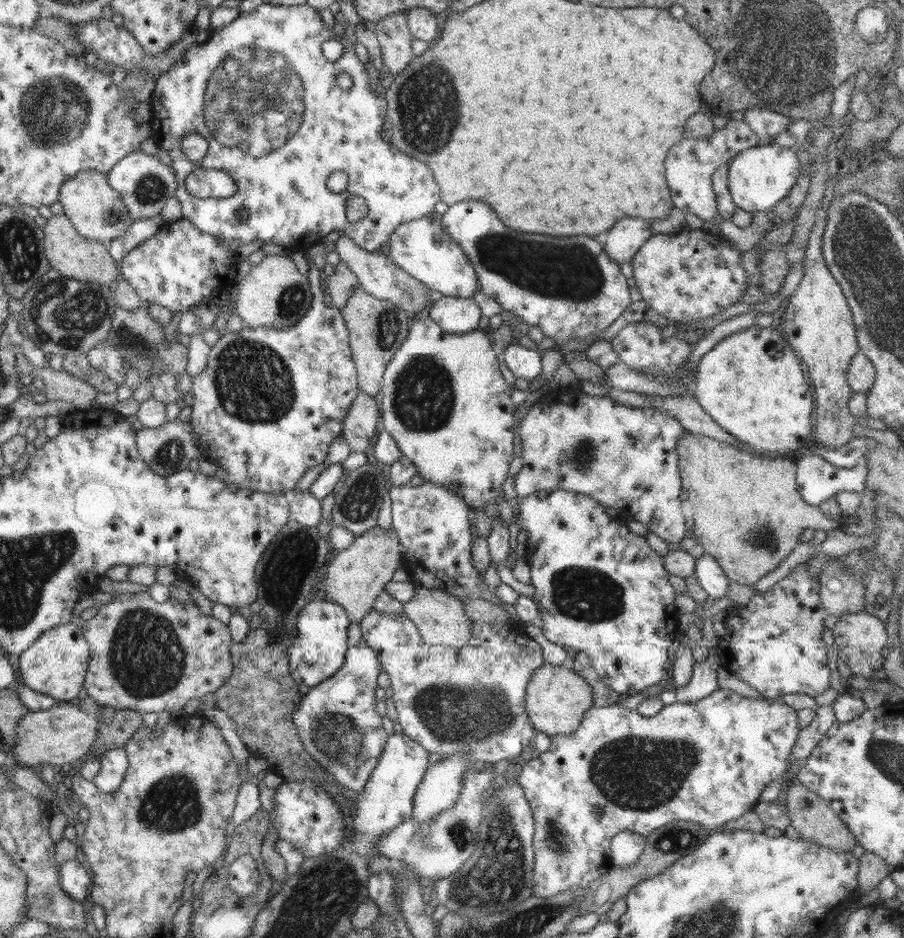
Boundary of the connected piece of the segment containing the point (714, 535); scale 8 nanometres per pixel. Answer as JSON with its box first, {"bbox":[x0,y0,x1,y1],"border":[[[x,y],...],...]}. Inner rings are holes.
{"bbox":[676,431,836,586],"border":[[[688,431],[682,433],[676,454],[683,490],[688,494],[688,501],[694,510],[692,534],[705,552],[716,559],[730,581],[739,585],[754,586],[762,577],[780,566],[800,542],[799,538],[806,528],[828,532],[836,526],[830,517],[806,503],[797,490],[796,459],[758,456],[749,449]]]}

